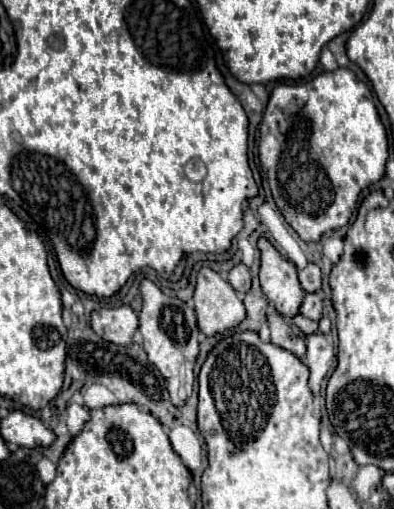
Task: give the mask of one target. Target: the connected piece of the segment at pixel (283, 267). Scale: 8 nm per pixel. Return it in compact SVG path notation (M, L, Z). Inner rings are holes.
M266 237L258 239L260 249L260 285L268 301L274 303L276 311L284 317L298 313L302 303L302 287L298 281L298 269L286 261Z

